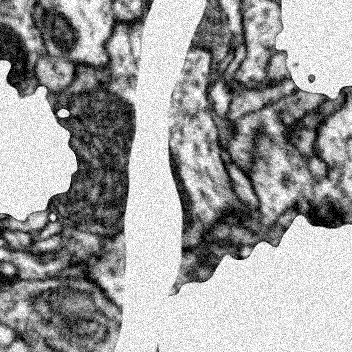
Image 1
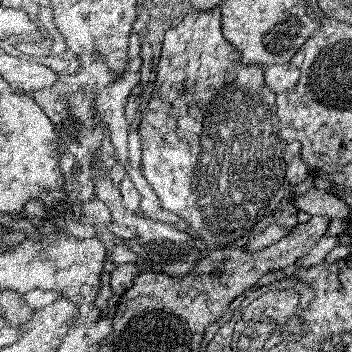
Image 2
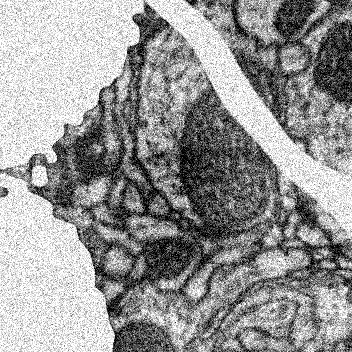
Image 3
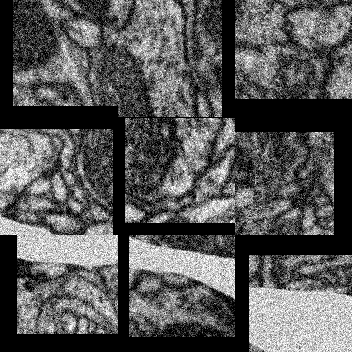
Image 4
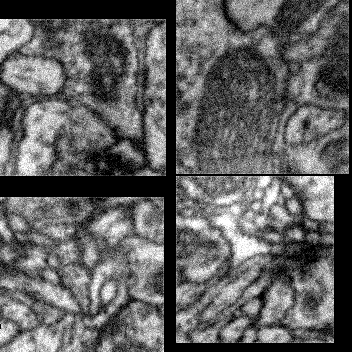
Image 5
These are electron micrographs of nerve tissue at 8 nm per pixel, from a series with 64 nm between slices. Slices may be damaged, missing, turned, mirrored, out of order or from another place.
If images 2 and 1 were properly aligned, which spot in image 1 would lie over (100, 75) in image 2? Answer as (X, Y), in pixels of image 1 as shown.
(266, 77)

